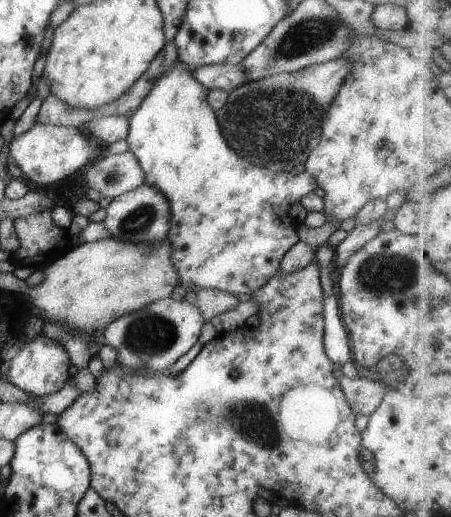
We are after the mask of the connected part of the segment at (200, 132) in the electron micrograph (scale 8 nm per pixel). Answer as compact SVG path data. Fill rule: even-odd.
M175 60L164 71L161 72L153 82L148 94L141 100L140 106L128 117L128 134L125 141L128 150L137 158L138 164L144 173L144 183L156 187L169 202L170 226L166 237L170 241L170 262L178 273L179 283L183 287L189 287L191 291L201 288L215 288L235 295L251 295L258 287L261 287L271 276L275 275L280 259L285 252L298 240L295 228L298 222L287 214L291 203L301 201L304 195L313 192L316 188L315 178L303 170L298 174L291 174L286 171L273 173L265 168L254 166L250 161L237 155L224 140L217 123L216 112L206 102L208 89L198 84L193 79L190 65Z

